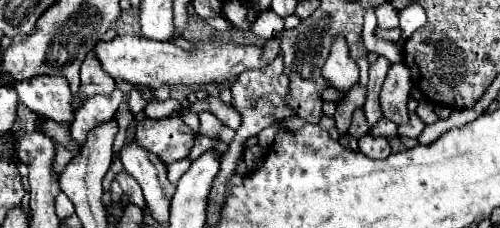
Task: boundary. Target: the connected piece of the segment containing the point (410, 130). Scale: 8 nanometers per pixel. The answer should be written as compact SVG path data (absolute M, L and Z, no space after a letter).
M410 113L410 121L406 125L398 125L398 135L400 137L418 137L424 129L424 123L418 119L416 113Z

